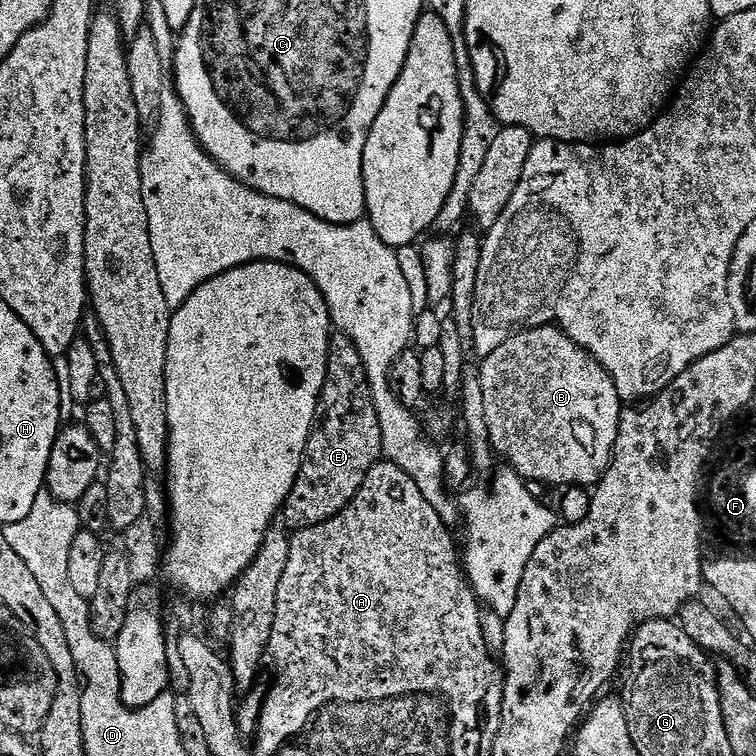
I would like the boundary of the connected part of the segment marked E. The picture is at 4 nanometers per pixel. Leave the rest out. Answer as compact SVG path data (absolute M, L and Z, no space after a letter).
M333 335L332 345L328 348L328 377L324 383L324 392L320 396L318 423L313 427L312 437L308 440L304 465L301 466L298 478L290 490L288 501L284 503L282 520L289 524L289 529L299 530L313 528L334 518L356 497L362 482L366 482L370 470L380 463L383 454L382 426L378 424L375 404L368 392L368 378L364 373L362 358L347 336Z

